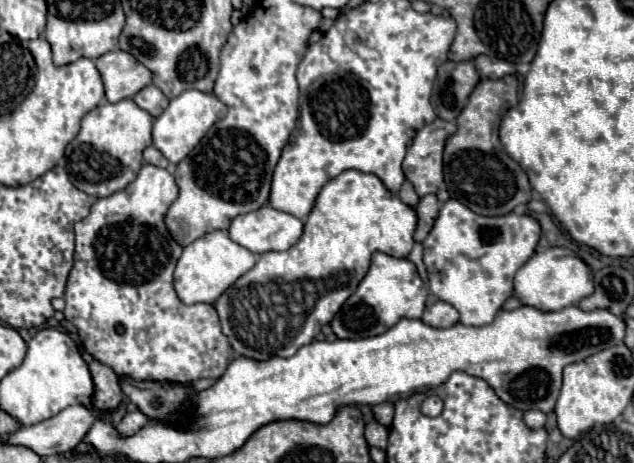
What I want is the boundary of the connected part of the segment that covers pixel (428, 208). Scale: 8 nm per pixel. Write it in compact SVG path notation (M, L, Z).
M434 194L420 198L420 204L416 206L416 214L418 214L418 226L416 226L416 232L414 232L416 242L422 242L426 238L426 234L434 226L438 210L440 210L440 206L438 206L438 200L436 200Z

